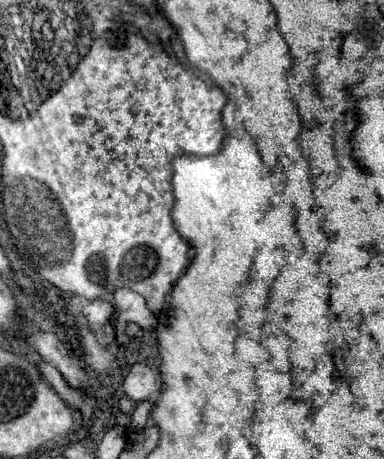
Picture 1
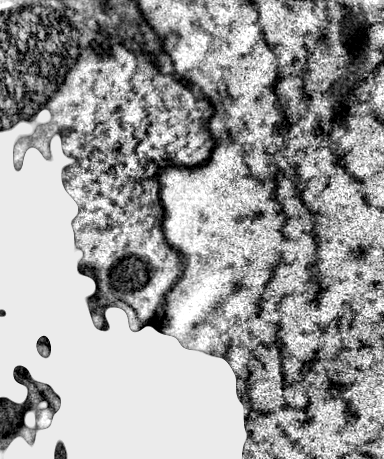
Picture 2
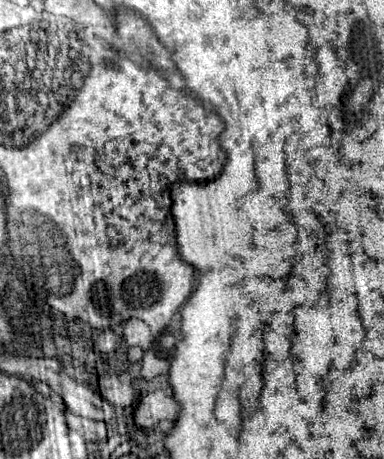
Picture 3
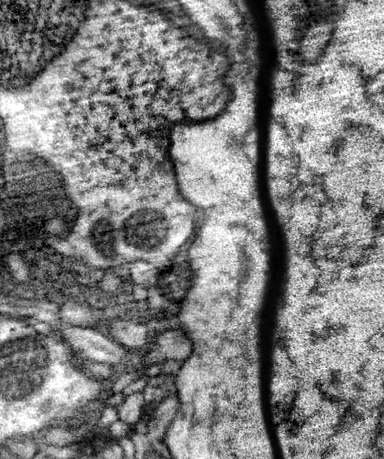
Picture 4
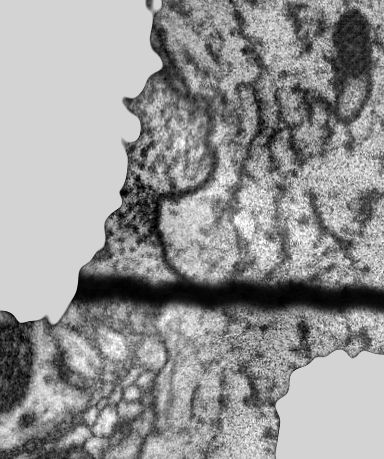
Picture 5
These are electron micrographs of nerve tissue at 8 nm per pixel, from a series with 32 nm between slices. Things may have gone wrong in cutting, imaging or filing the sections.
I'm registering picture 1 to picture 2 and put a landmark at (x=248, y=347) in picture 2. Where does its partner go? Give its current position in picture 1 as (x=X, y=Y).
(x=256, y=338)

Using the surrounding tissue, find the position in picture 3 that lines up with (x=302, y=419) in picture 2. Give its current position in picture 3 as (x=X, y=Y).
(x=316, y=432)

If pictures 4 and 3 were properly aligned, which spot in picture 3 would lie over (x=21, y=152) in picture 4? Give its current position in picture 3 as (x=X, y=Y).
(x=27, y=210)

